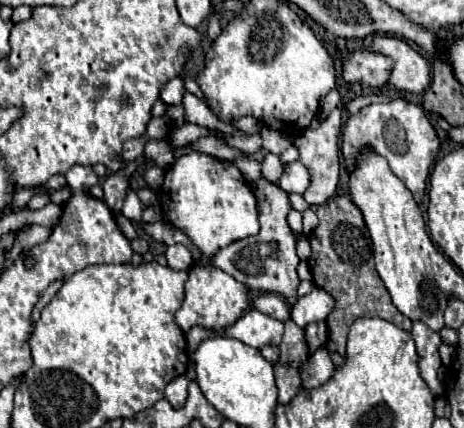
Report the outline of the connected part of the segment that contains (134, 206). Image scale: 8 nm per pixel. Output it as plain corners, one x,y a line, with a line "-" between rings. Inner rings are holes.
129,190
129,192
127,192
127,198
125,198
125,204
123,204
121,210
122,215
125,216
125,218
129,218
131,222
141,224
141,210
143,210
143,206
141,206
137,194
135,194
133,190

